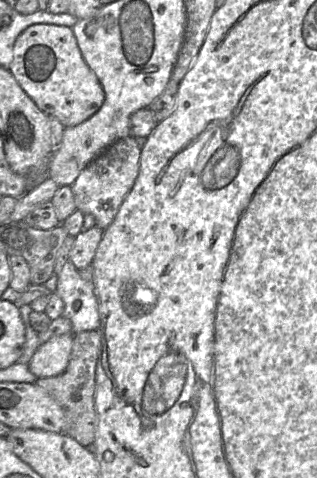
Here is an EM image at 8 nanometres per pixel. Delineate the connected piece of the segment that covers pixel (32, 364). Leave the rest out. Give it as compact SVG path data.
M73 334L51 338L42 343L31 358L28 367L37 378L49 378L62 374L69 363Z

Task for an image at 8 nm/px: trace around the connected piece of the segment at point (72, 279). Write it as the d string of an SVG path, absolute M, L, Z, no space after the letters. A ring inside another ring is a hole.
M67 261L59 273L54 293L64 302L62 316L71 321L73 333L98 330L99 311L94 284L83 280L71 261Z

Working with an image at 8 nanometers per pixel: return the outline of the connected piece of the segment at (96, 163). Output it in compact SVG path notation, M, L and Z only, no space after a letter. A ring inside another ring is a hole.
M132 136L122 138L89 163L70 186L76 210L94 216L96 226L105 230L113 222L125 197L137 178L142 149Z

